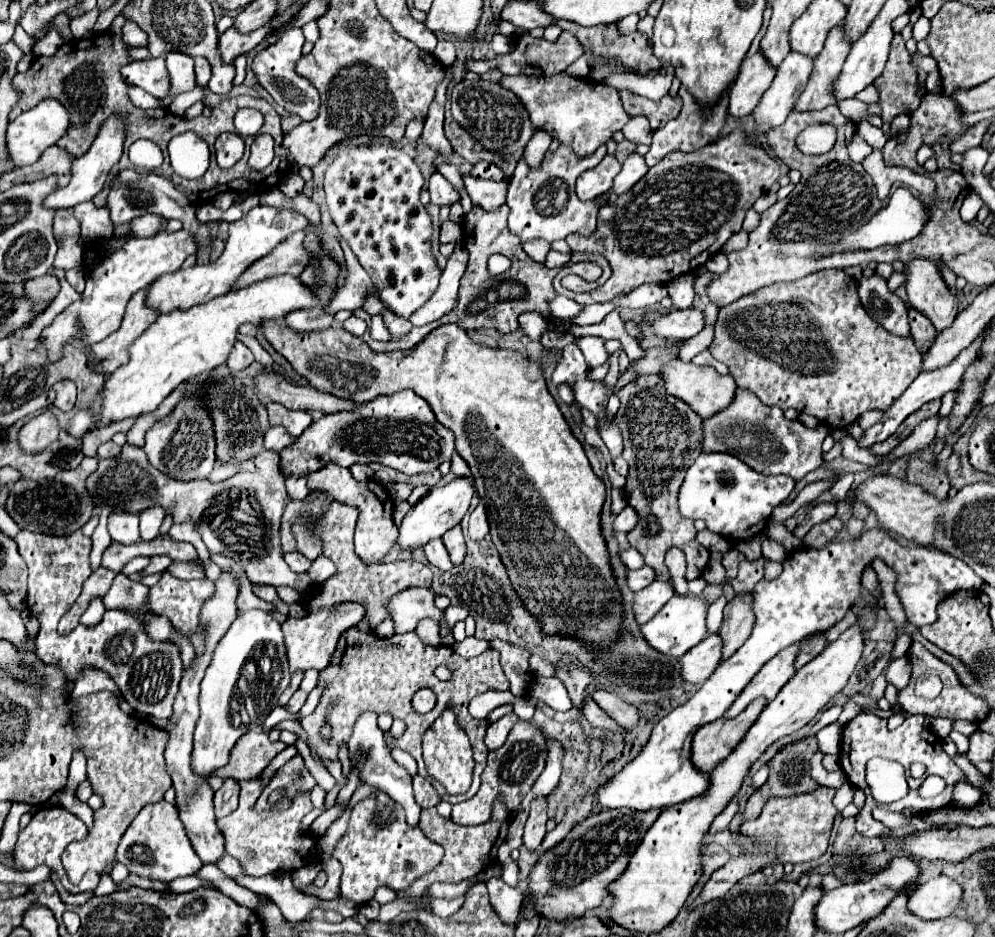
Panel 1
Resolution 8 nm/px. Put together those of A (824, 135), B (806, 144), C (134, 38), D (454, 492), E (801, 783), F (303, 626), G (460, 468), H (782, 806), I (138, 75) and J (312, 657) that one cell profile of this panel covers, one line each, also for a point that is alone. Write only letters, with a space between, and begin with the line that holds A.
A B
C
D
E
F J
G
H
I

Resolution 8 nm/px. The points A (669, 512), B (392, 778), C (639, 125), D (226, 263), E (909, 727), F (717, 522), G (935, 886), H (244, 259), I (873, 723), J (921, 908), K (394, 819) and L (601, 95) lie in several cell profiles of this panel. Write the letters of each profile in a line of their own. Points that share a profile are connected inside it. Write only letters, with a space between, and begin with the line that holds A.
A
B
C
D H
E I
F
G J
K
L

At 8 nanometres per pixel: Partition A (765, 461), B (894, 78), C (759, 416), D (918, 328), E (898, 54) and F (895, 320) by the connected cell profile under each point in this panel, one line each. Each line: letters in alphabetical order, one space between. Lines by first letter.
A C
B E
D
F

